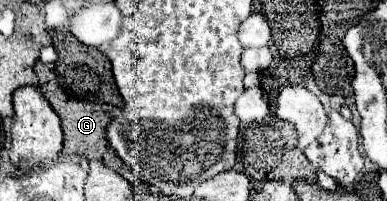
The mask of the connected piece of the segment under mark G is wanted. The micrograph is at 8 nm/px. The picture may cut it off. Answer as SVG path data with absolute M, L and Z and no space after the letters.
M41 61L35 63L35 75L39 79L39 89L41 93L45 95L45 99L49 101L49 105L53 107L53 111L59 115L61 119L61 125L63 125L63 135L65 135L65 141L63 141L63 153L65 155L83 155L87 159L97 159L101 161L103 165L109 167L109 151L111 151L111 167L117 167L117 173L123 175L125 179L129 179L133 185L139 183L135 179L135 173L133 169L129 169L129 165L125 165L125 161L121 161L121 157L117 157L113 153L113 147L109 145L107 141L107 125L111 123L113 119L113 105L107 105L107 103L93 103L93 101L83 101L83 99L75 99L75 97L69 97L59 85L57 85L57 79L55 79L55 73L53 73L53 67L51 65L43 65Z

